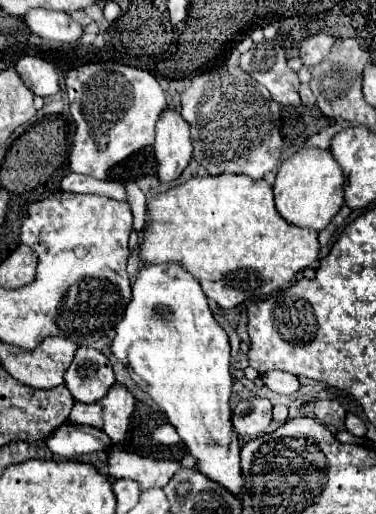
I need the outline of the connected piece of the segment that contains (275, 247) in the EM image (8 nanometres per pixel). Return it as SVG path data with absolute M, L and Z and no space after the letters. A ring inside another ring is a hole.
M221 174L191 178L185 184L155 194L147 202L149 224L143 228L143 242L139 244L137 260L143 266L161 262L177 262L195 276L205 296L221 308L235 308L249 298L265 298L283 288L301 268L311 266L319 254L317 234L307 228L295 228L281 220L273 204L271 184L253 180L243 174Z

